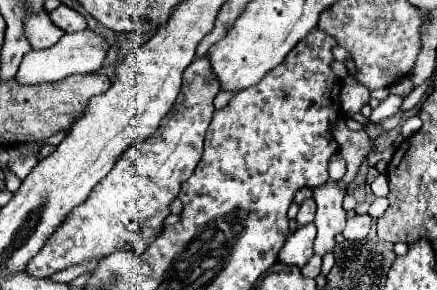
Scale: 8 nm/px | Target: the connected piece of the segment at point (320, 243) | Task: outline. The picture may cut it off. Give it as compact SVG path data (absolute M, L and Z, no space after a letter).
M326 180L322 186L314 188L314 200L318 204L314 224L318 228L318 236L314 240L314 252L324 256L334 248L334 236L344 230L346 212L342 208L342 200L346 190L340 188L338 180Z

